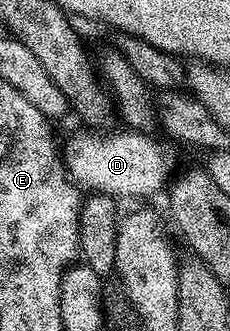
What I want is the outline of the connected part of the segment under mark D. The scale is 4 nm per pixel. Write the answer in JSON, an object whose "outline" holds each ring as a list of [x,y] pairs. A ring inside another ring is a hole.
{"outline":[[[83,129],[61,147],[61,158],[72,183],[84,192],[135,199],[138,195],[155,195],[172,182],[175,171],[175,151],[172,144],[158,143],[154,134],[122,129],[116,135]]]}

